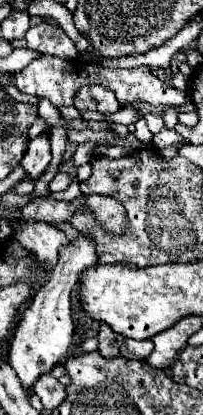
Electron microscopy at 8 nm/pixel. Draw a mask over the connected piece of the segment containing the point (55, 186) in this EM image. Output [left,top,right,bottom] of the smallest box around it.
[48,171,72,191]

